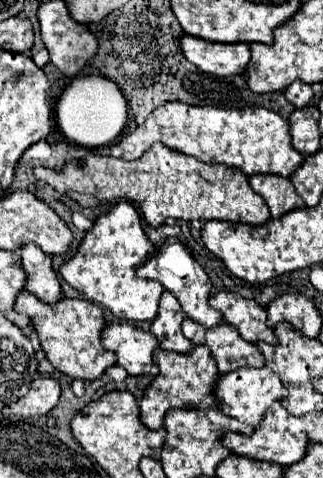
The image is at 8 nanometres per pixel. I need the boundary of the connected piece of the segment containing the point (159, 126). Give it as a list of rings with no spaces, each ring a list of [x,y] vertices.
[[[167,102],[155,108],[147,120],[137,126],[135,132],[121,138],[123,158],[137,160],[155,142],[167,148],[179,150],[187,156],[195,156],[207,164],[225,164],[245,176],[253,174],[277,174],[289,178],[303,162],[303,156],[291,146],[289,124],[279,114],[267,108],[253,110],[229,110],[215,106],[187,106],[183,102]]]

